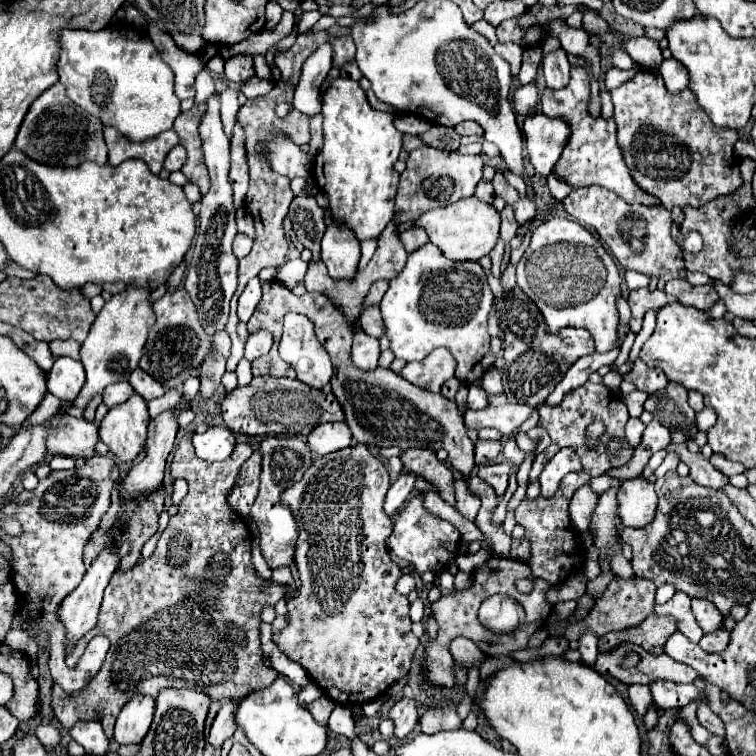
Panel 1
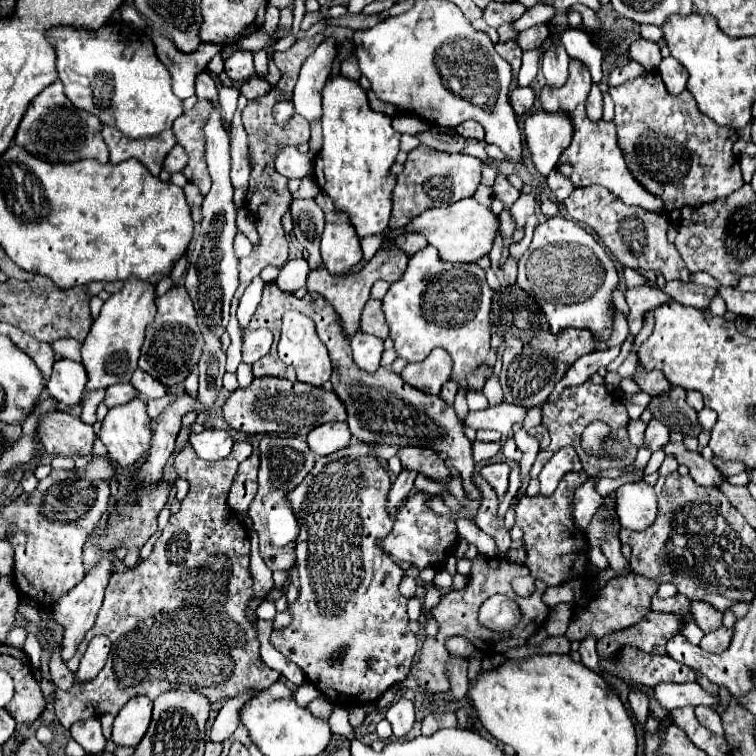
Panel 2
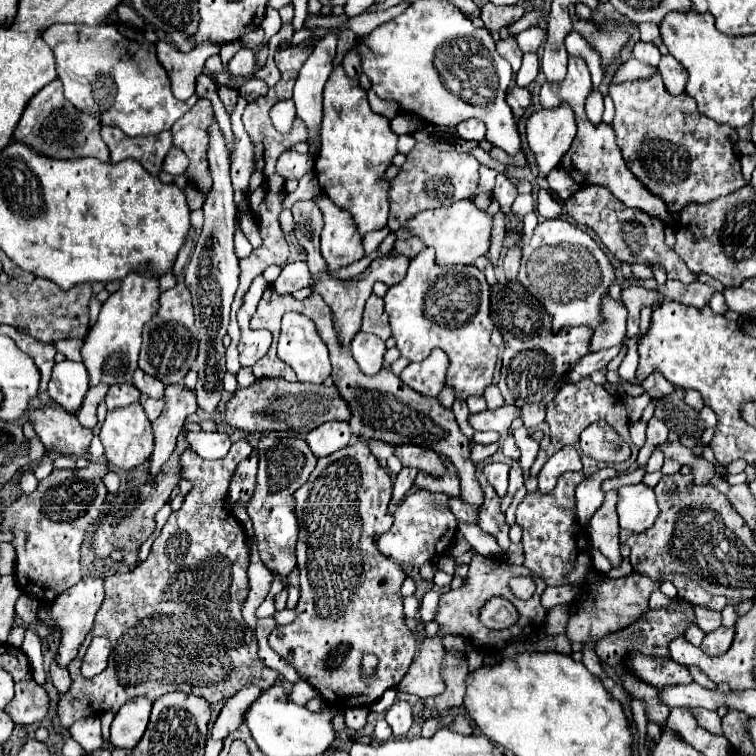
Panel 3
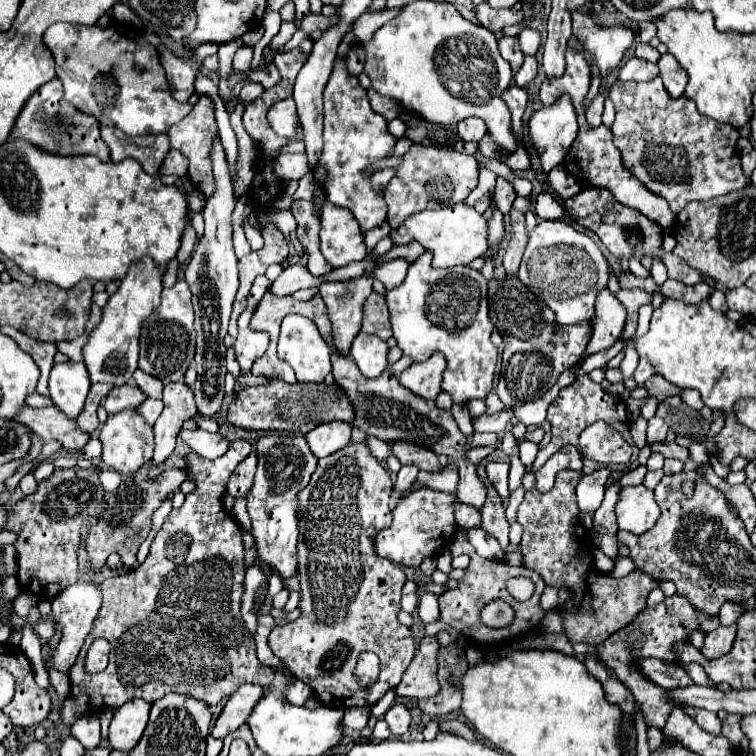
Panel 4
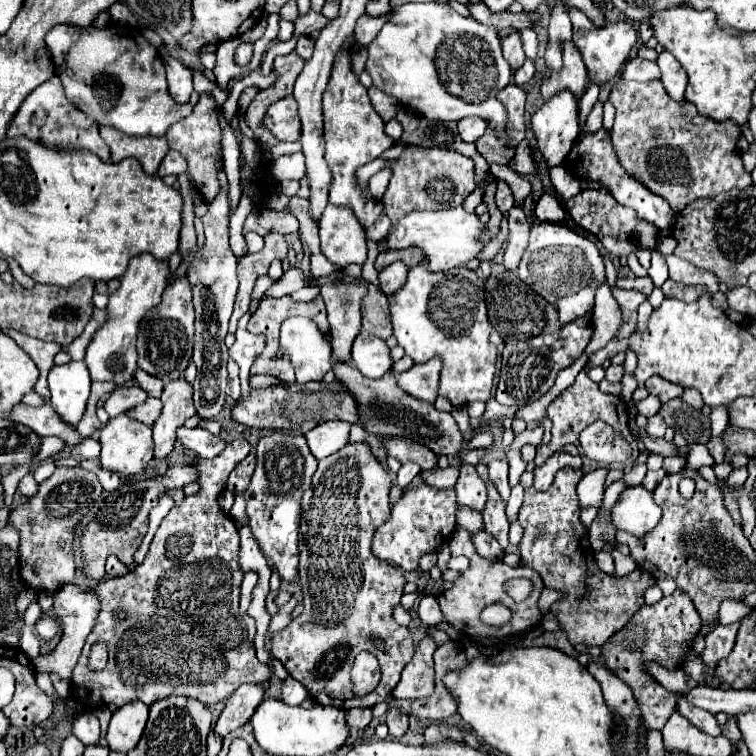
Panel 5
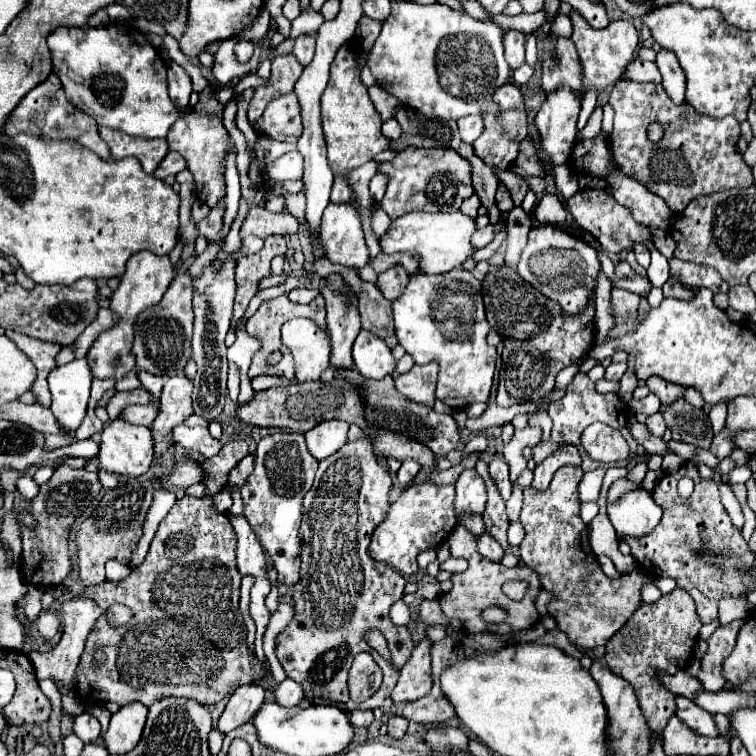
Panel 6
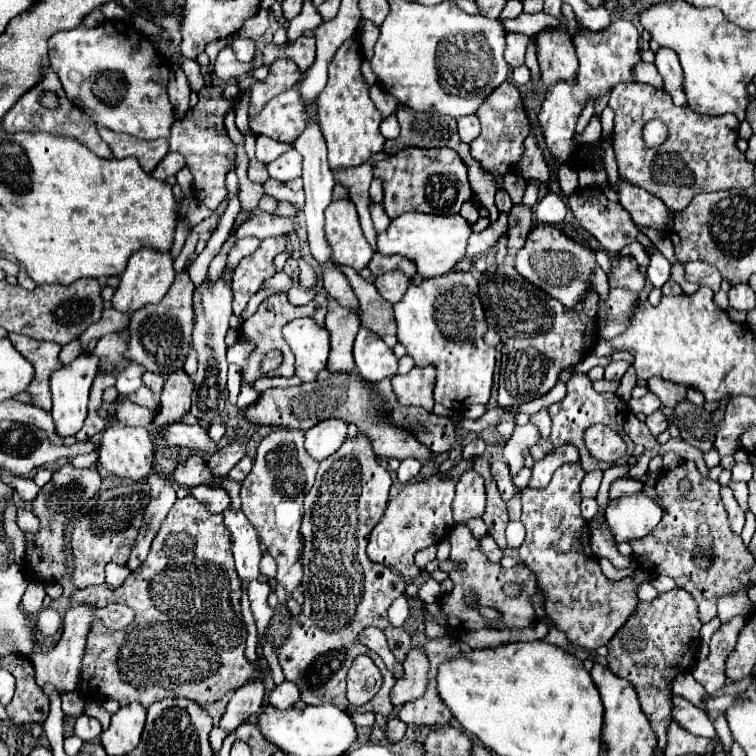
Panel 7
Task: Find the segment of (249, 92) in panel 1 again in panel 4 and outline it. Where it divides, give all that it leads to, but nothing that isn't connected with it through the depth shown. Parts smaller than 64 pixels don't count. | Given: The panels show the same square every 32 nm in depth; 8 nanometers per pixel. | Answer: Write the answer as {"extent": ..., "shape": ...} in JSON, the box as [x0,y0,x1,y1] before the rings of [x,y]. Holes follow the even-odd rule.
{"extent":[240,82,266,104],"shape":[[[250,82],[250,84],[244,84],[242,86],[242,92],[240,92],[240,100],[244,102],[244,104],[250,104],[260,92],[264,92],[266,88],[262,86],[262,84],[258,84],[258,82]]]}

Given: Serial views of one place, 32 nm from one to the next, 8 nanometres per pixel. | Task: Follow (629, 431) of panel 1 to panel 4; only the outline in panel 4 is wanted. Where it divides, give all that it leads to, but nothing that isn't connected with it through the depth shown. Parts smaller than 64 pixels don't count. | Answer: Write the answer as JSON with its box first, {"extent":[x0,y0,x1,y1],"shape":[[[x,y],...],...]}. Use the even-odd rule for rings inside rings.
{"extent":[630,416,648,448],"shape":[[[640,416],[630,427],[633,442],[639,448],[643,448],[646,445],[647,423],[648,421],[643,416]]]}

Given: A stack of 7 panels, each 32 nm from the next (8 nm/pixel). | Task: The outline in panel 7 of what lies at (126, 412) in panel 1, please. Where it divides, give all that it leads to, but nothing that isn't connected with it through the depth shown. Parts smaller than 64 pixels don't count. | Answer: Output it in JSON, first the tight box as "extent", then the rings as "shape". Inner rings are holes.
{"extent":[98,420,154,480],"shape":[[[112,420],[102,434],[98,464],[114,476],[140,480],[144,478],[154,460],[154,444],[146,428],[126,426]]]}

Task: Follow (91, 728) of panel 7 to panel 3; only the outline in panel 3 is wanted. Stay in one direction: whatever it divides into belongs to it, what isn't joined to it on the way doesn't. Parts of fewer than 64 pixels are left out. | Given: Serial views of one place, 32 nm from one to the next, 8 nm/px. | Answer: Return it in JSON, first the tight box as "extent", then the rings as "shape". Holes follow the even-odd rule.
{"extent":[70,716,104,752],"shape":[[[90,716],[90,718],[82,718],[78,722],[72,724],[70,728],[70,734],[72,738],[88,752],[96,752],[102,748],[104,744],[104,738],[102,738],[102,732],[100,732],[100,720],[96,716]]]}

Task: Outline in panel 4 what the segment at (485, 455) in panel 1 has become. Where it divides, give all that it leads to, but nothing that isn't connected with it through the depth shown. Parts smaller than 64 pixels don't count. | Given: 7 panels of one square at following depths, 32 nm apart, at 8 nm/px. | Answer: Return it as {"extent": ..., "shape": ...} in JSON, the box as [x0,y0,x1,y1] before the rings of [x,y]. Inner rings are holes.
{"extent":[468,446,496,466],"shape":[[[474,446],[474,448],[468,450],[468,460],[478,466],[478,464],[480,464],[484,458],[488,458],[494,450],[496,450],[496,446]]]}

